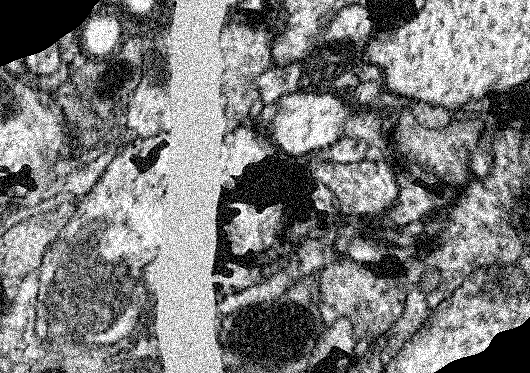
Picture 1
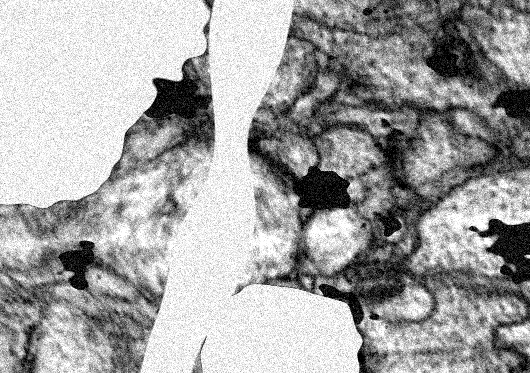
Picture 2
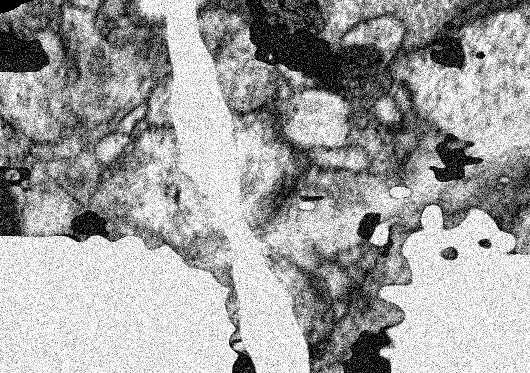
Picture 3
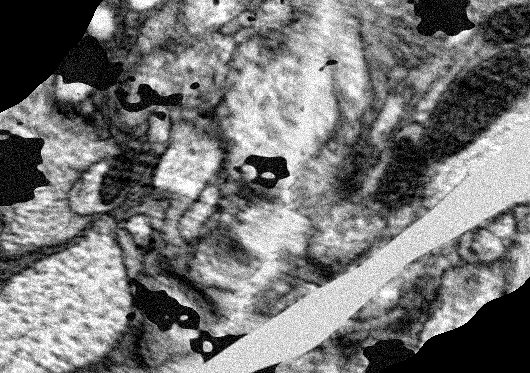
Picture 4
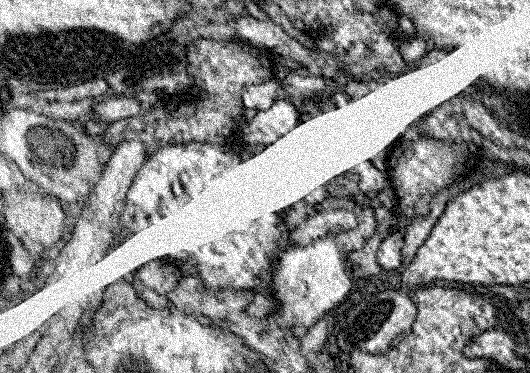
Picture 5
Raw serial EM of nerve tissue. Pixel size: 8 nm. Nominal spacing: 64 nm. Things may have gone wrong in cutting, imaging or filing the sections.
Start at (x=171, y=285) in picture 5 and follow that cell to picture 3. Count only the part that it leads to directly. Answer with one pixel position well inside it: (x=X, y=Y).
(x=106, y=151)

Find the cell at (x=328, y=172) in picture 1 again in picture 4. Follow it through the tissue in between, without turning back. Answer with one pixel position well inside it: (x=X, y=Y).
(x=210, y=264)

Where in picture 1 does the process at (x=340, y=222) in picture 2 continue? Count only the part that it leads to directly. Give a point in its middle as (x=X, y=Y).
(x=309, y=122)

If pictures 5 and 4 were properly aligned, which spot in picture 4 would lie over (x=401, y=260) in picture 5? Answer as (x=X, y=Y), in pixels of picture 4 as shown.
(x=126, y=231)

